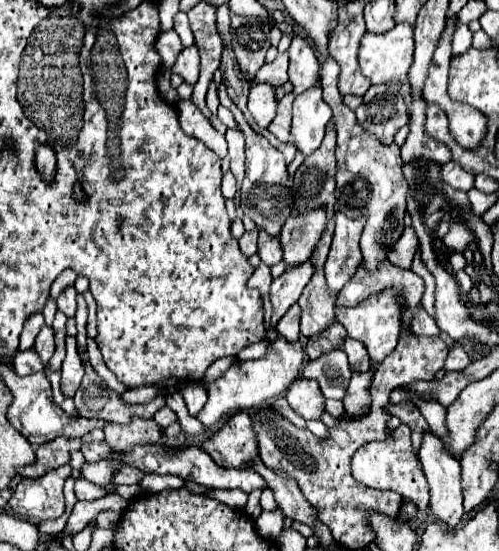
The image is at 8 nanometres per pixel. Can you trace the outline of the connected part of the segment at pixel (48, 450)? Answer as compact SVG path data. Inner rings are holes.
M93 429L87 439L65 439L65 437L59 437L51 443L45 443L37 449L37 463L35 465L29 465L29 467L23 467L19 469L19 475L21 477L39 477L39 475L45 475L47 471L55 469L55 467L61 467L61 465L67 465L69 459L71 459L71 453L81 449L81 445L85 443L91 443L91 441L103 441L105 435L103 435L103 429Z

